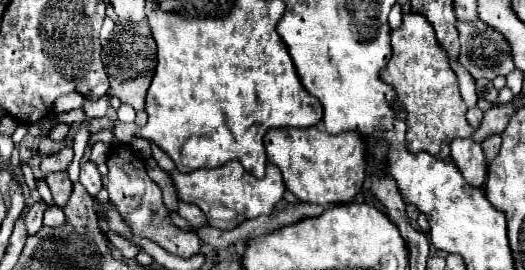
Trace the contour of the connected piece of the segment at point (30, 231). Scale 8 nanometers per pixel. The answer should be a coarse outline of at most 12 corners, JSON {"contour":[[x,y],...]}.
{"contour":[[41,200],[25,216],[27,236],[41,230],[43,212],[49,206]]}

